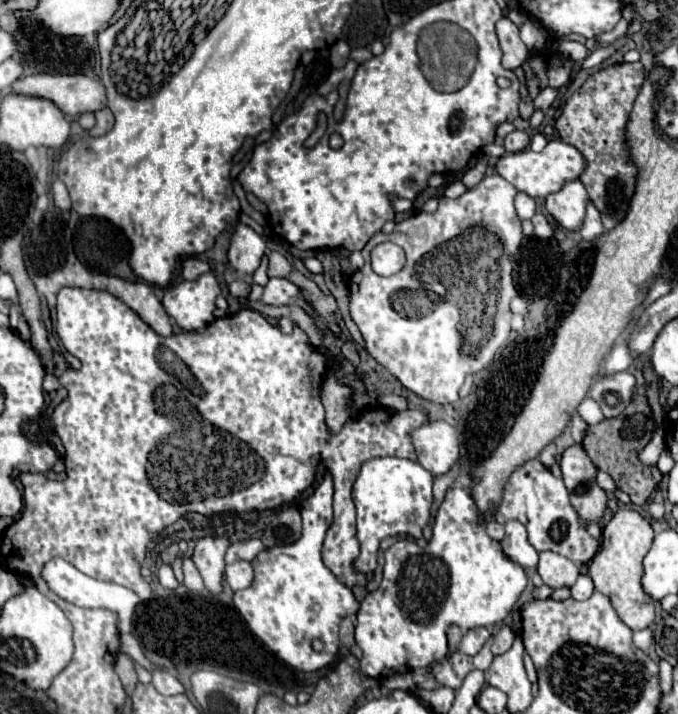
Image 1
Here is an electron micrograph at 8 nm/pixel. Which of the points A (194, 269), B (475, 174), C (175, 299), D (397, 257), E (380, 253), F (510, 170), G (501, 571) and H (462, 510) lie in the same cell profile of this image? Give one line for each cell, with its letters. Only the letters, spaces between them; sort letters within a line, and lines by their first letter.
A
B
C
D E
F
G H

